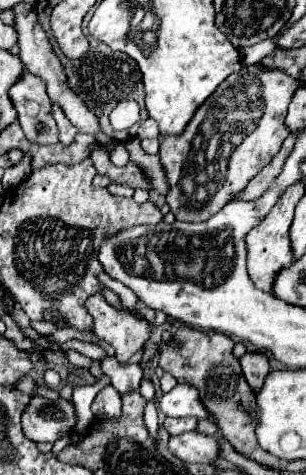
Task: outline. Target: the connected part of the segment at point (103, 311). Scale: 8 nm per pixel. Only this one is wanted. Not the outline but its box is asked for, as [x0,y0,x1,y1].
[84,293,150,363]

